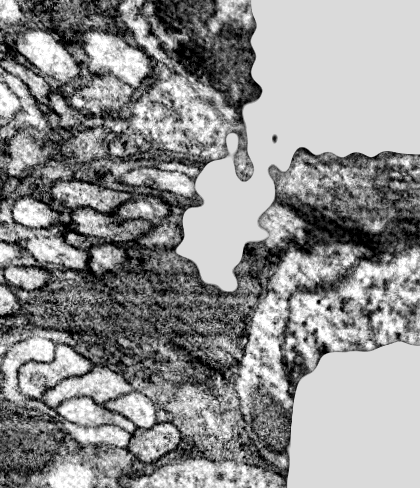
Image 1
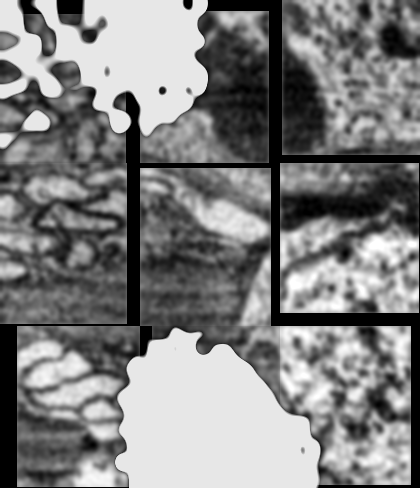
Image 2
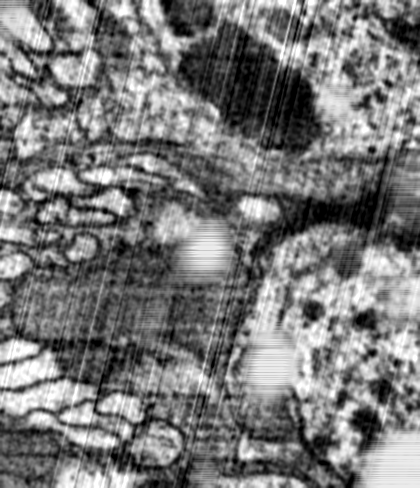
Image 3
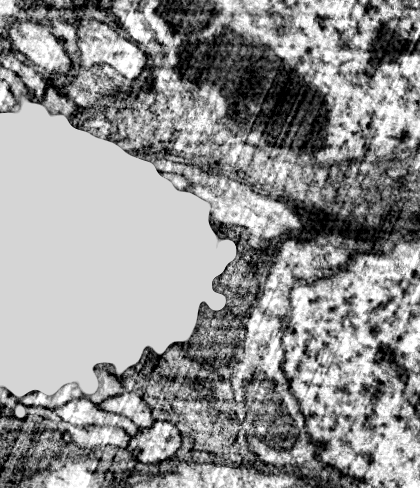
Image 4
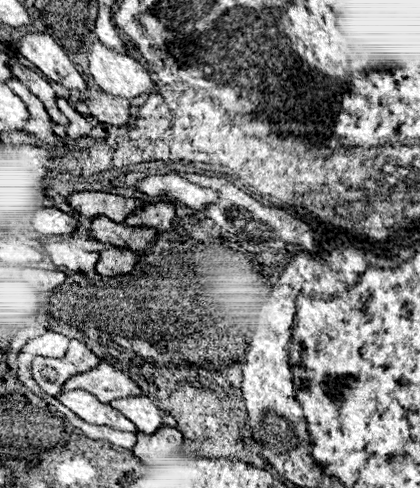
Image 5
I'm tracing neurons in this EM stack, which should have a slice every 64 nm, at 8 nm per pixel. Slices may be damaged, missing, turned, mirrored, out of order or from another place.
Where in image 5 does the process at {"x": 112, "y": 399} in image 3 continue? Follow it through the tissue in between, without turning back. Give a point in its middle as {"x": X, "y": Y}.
{"x": 142, "y": 411}

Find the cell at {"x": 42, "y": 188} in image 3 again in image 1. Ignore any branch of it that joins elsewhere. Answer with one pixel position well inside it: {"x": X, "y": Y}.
{"x": 70, "y": 194}

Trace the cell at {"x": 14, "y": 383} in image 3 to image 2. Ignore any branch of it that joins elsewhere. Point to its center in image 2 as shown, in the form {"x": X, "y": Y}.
{"x": 73, "y": 365}

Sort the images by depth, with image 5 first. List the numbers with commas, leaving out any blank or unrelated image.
5, 1, 4, 2, 3

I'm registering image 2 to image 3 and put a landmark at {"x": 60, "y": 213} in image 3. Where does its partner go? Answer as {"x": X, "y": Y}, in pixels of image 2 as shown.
{"x": 52, "y": 215}

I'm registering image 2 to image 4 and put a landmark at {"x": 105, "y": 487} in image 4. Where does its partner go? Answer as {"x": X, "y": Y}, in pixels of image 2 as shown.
{"x": 118, "y": 479}

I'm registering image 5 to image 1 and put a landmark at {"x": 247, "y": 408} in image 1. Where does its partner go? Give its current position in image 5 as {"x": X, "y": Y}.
{"x": 249, "y": 409}

